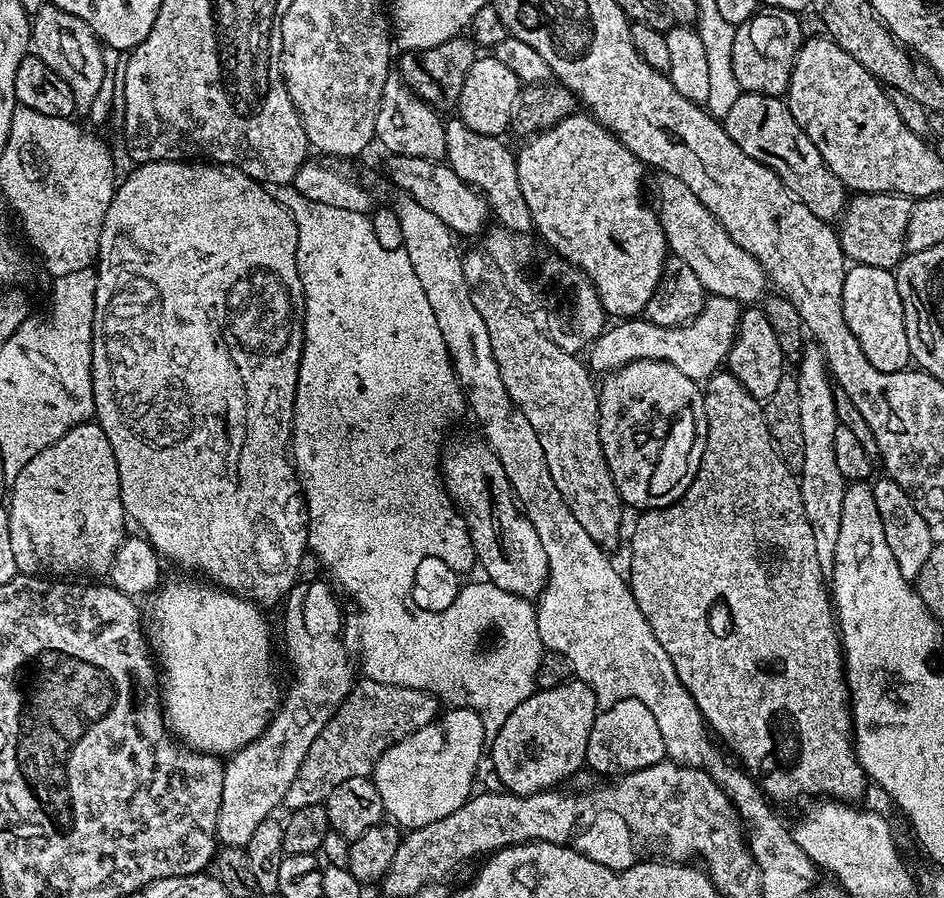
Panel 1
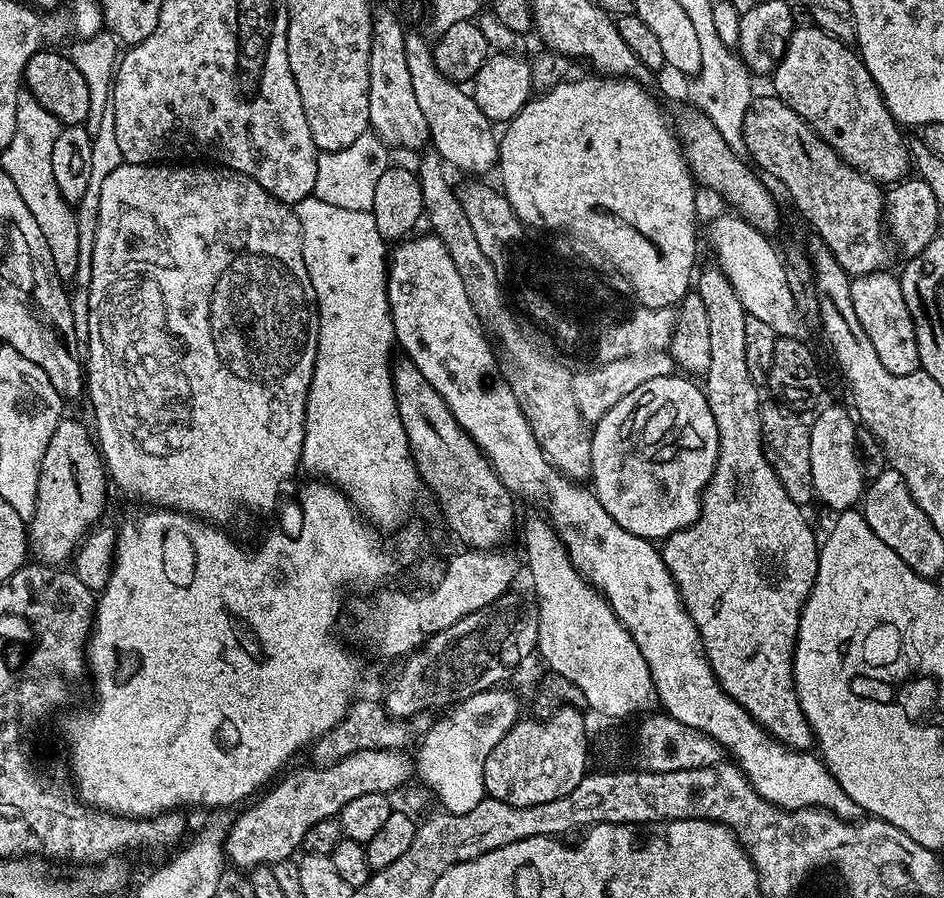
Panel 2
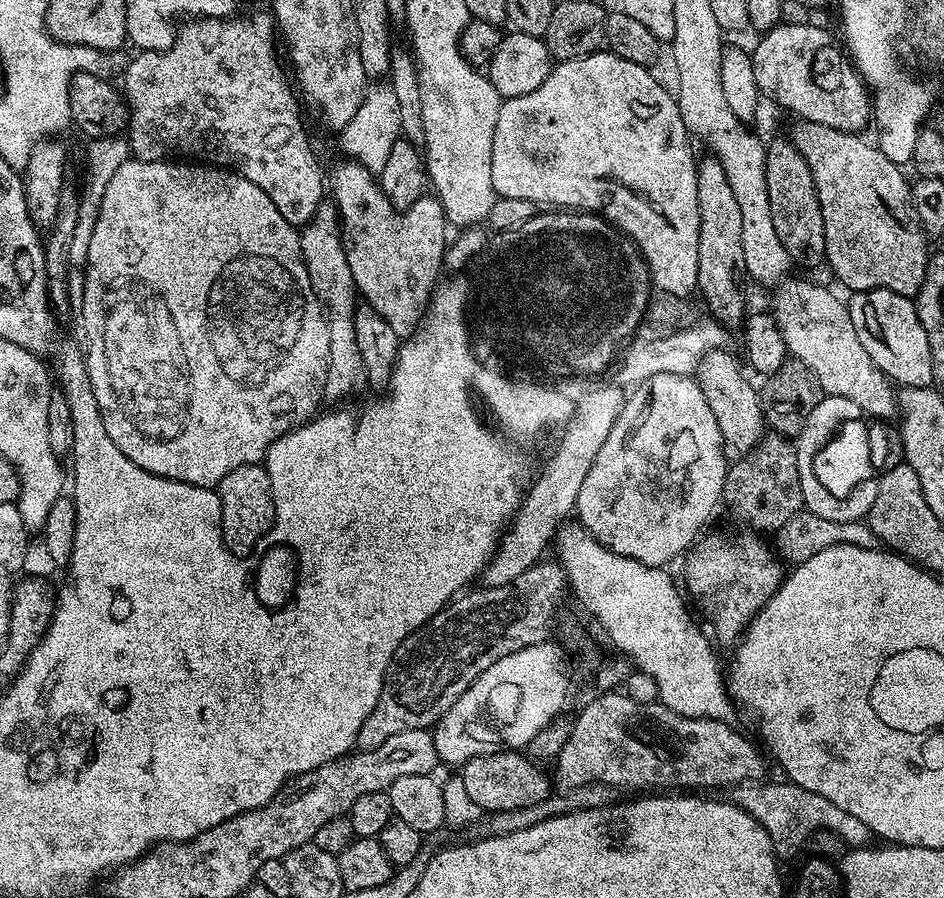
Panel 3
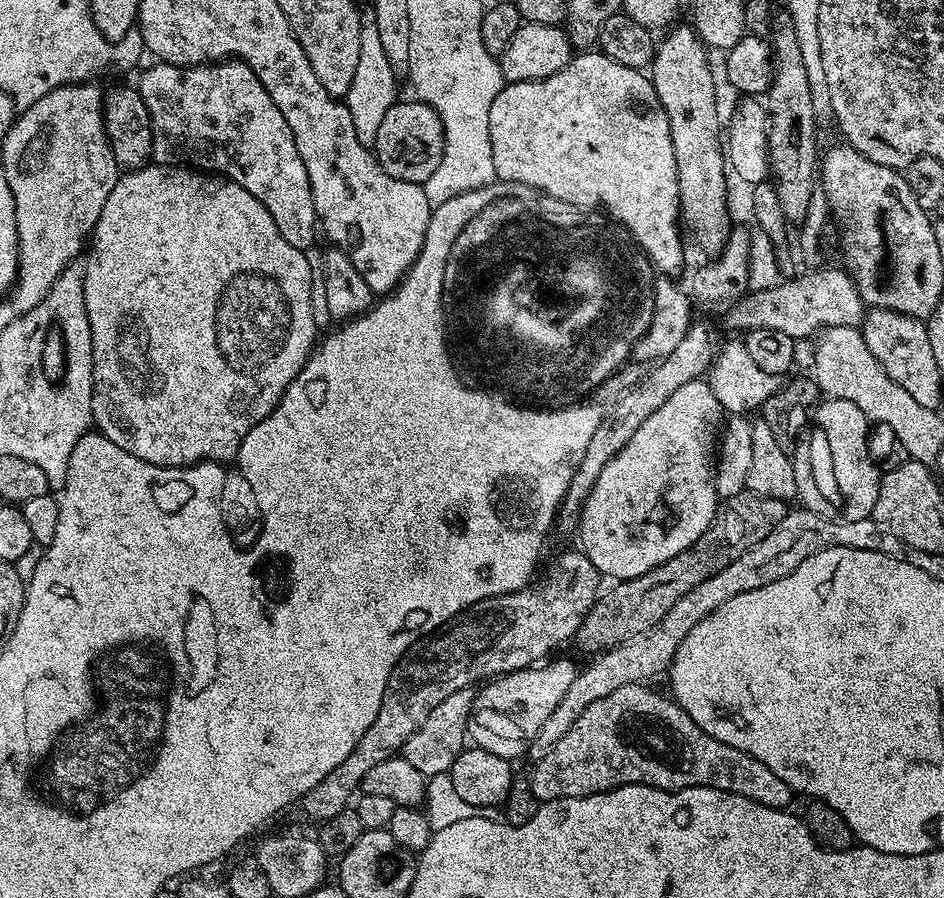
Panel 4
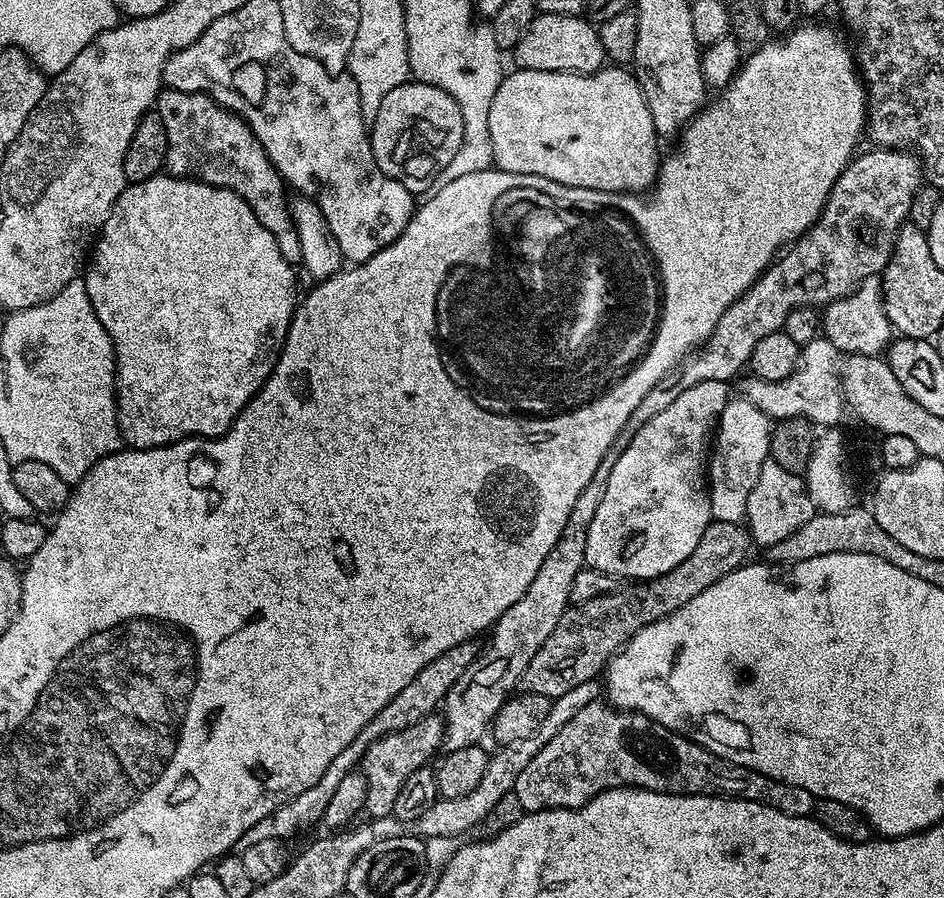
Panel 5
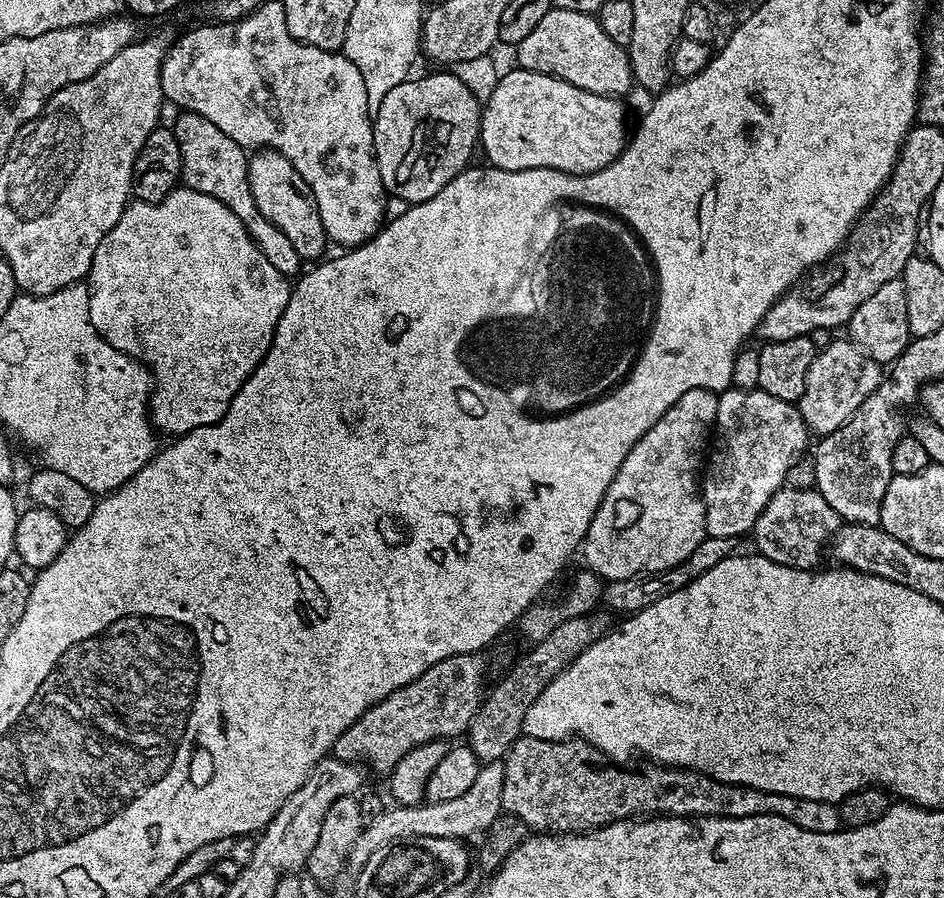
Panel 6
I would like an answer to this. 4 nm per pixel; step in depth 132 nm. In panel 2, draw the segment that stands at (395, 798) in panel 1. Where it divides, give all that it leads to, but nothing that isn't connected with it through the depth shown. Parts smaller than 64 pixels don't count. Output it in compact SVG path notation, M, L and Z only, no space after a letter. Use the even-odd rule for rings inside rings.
M504 686L488 688L451 705L443 714L437 715L440 717L436 716L423 733L421 740L424 741L414 752L414 772L429 792L437 797L448 796L442 805L443 811L466 814L466 810L474 810L482 799L486 758L522 716L515 694L506 689Z

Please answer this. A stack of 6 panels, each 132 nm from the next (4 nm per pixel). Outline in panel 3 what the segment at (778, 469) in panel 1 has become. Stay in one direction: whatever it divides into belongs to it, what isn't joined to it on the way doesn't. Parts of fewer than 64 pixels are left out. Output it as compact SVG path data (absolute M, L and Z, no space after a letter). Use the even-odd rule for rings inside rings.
M708 154L696 165L698 178L698 206L700 225L698 226L698 296L708 303L707 311L725 329L739 329L746 319L744 308L744 282L746 273L743 262L741 235L741 208L734 198L726 172L716 157ZM748 534L752 536L740 536L737 540L731 540L728 536L708 535L701 535L697 539L683 561L684 576L688 579L687 595L701 600L700 604L716 631L715 639L732 646L780 589L786 568L779 555L770 547L769 541L767 544L764 541L767 539L759 535Z

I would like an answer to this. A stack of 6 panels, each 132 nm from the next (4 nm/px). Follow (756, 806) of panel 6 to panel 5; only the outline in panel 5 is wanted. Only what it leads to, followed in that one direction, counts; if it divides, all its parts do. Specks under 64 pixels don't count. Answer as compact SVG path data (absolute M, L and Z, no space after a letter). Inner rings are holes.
M593 702L578 710L578 714L574 714L574 718L570 718L570 722L566 722L566 726L562 726L562 730L558 730L558 734L554 734L554 738L550 738L550 742L546 742L542 750L538 750L538 754L534 754L530 766L526 766L522 774L518 774L514 791L522 802L525 813L541 812L547 808L580 808L593 800L599 792L611 788L645 788L651 792L669 792L679 796L723 796L737 800L757 800L794 818L811 817L815 813L818 800L810 794L810 790L783 784L761 772L718 758L696 743L695 739L671 732L646 714L621 710L608 702L600 703Z

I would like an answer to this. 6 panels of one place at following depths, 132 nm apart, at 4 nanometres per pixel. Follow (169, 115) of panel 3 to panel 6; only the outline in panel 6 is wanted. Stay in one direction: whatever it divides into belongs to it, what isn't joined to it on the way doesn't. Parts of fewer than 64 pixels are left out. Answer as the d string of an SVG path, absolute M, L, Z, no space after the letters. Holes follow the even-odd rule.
M181 111L179 115L176 124L174 123L174 131L178 138L183 183L202 194L210 194L210 198L218 198L218 202L230 206L230 210L234 210L234 214L238 214L238 222L242 222L242 226L246 226L250 238L258 246L258 250L262 250L262 254L266 254L267 260L282 275L289 278L295 277L302 268L298 250L294 250L290 238L286 238L286 234L282 234L282 230L275 228L264 217L262 210L258 210L258 206L254 202L254 194L250 194L249 153L241 148L238 142L234 142L234 138L222 134L222 130L218 130L218 126L214 126L214 122L193 112Z

